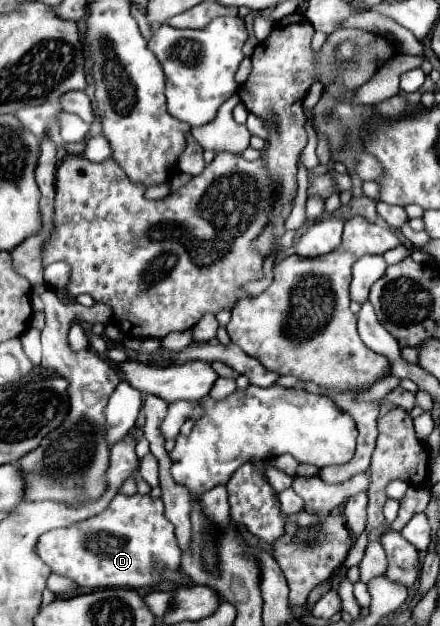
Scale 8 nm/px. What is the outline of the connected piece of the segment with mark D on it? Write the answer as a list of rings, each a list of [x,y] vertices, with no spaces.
[[[116,495],[108,509],[96,517],[70,527],[44,533],[38,539],[36,553],[52,573],[72,579],[80,587],[148,587],[160,581],[156,565],[168,569],[180,567],[182,551],[176,547],[174,525],[164,517],[162,499],[150,495]]]

